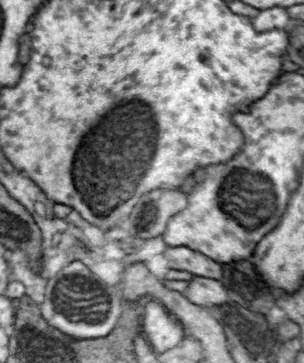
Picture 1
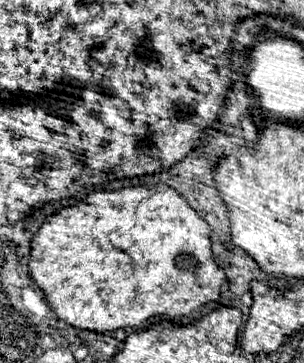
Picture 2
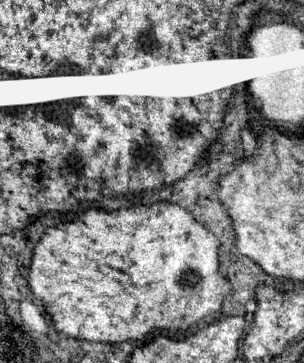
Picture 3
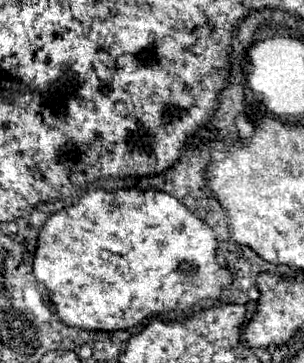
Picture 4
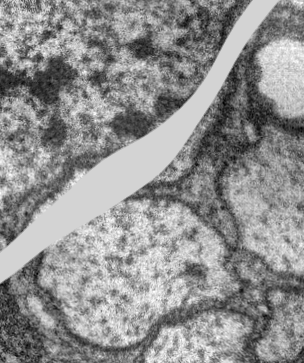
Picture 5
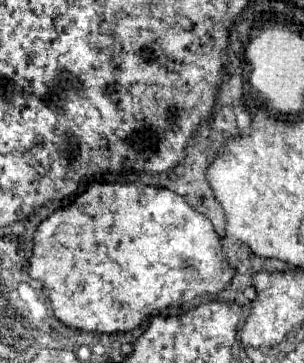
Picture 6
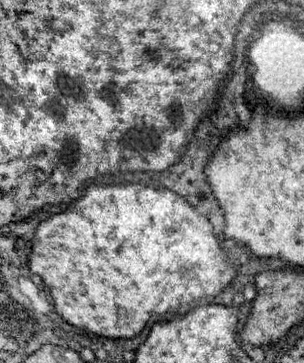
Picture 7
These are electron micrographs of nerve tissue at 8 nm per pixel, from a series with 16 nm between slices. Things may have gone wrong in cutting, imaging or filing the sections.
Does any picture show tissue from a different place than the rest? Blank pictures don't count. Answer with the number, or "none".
1

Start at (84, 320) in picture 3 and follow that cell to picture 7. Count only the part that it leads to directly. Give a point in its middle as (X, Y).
(128, 255)

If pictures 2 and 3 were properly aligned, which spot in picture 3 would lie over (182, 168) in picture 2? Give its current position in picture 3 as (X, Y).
(186, 185)

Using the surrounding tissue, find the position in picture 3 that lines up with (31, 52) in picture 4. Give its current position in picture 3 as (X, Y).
(26, 51)

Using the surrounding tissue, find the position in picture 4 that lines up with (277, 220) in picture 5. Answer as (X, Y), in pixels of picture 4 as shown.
(267, 211)

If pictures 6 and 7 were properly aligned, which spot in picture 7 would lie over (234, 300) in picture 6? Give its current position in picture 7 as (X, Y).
(233, 301)

